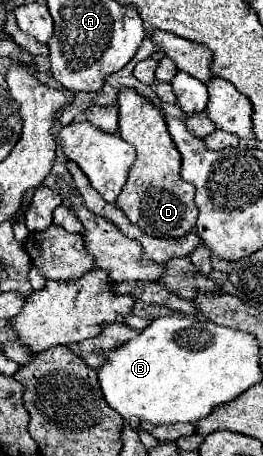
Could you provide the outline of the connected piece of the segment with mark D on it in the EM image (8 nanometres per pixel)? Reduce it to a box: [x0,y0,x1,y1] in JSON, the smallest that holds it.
[117,89,197,237]

